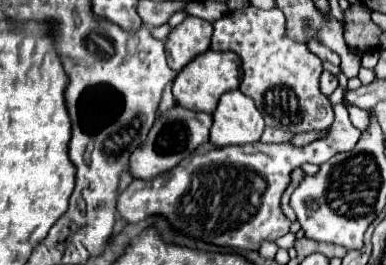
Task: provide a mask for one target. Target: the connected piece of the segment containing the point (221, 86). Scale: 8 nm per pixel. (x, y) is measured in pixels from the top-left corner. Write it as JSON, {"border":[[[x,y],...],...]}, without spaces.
{"border":[[[204,52],[202,56],[194,58],[174,80],[172,84],[172,94],[176,102],[188,110],[194,112],[208,112],[212,114],[218,106],[218,100],[224,92],[238,90],[242,80],[242,62],[234,52]]]}

